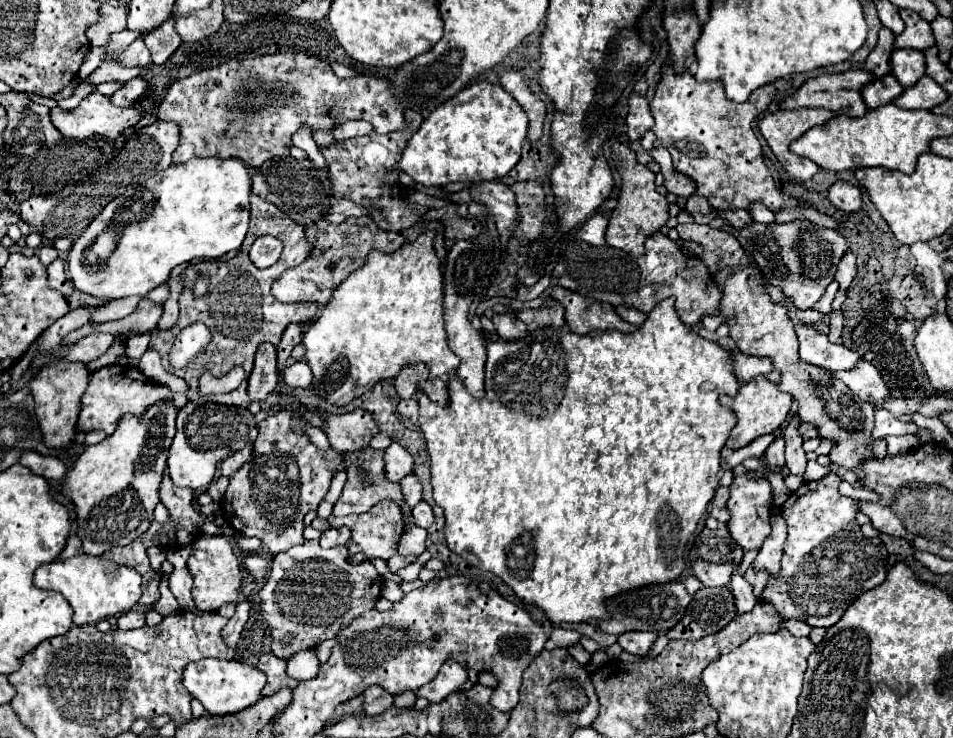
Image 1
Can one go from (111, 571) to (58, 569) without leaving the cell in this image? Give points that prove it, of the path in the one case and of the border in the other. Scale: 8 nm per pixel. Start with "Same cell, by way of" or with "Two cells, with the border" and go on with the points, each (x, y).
Same cell, by way of (91, 569)

